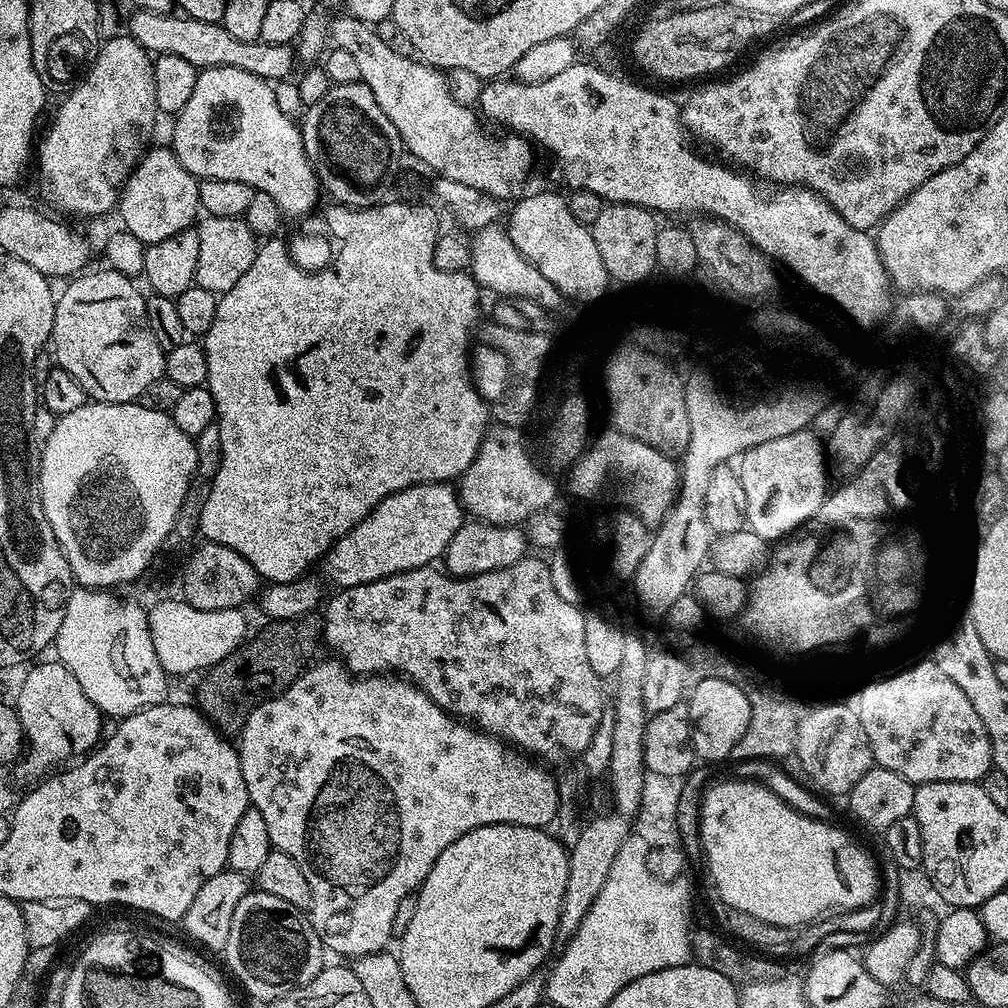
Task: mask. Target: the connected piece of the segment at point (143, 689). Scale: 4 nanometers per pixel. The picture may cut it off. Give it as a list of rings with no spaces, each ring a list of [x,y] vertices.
[[[73,587],[68,593],[68,605],[66,614],[62,618],[62,626],[58,630],[54,641],[54,649],[58,655],[59,663],[65,664],[78,678],[78,686],[94,702],[94,706],[105,717],[116,716],[123,718],[132,716],[135,712],[141,712],[152,704],[165,703],[164,680],[166,673],[159,664],[158,656],[155,654],[154,645],[151,641],[151,632],[148,629],[148,612],[132,600],[123,600],[108,590],[97,590],[95,588]]]

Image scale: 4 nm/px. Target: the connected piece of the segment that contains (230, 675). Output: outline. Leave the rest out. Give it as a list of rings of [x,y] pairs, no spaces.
[[[316,614],[294,617],[293,620],[272,620],[265,624],[256,637],[244,640],[228,657],[203,673],[198,707],[221,734],[240,733],[245,718],[257,704],[278,695],[295,682],[313,659],[316,643],[319,645],[322,640],[322,620]]]

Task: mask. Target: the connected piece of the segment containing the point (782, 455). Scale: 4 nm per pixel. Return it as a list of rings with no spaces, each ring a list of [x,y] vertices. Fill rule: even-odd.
[[[808,428],[746,450],[739,457],[738,471],[742,490],[746,490],[747,528],[769,542],[783,541],[803,529],[805,522],[820,509],[829,491],[824,460],[825,445],[821,437],[819,440]]]

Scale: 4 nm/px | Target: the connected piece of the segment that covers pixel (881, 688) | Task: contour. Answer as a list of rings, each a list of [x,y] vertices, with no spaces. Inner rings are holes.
[[[924,658],[921,664],[912,664],[909,668],[904,668],[901,672],[896,672],[893,676],[888,676],[885,680],[876,680],[873,684],[868,684],[860,692],[860,704],[858,703],[862,730],[866,730],[866,738],[870,742],[872,759],[877,765],[886,770],[894,770],[894,774],[902,774],[914,785],[925,784],[926,782],[950,782],[951,780],[966,780],[969,782],[983,781],[984,775],[991,772],[994,765],[992,763],[992,742],[986,734],[986,726],[982,726],[982,718],[978,718],[978,710],[970,703],[970,698],[962,694],[962,690],[930,658]]]

